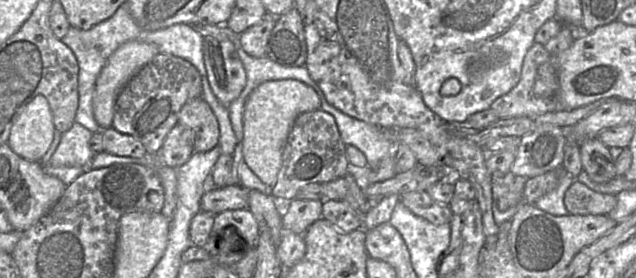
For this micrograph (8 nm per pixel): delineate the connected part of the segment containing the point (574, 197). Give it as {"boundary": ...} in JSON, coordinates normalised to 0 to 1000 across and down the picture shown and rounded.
{"boundary":[[[906,640],[888,694],[887,734],[895,770],[956,773],[967,748],[970,709],[937,691]]]}

